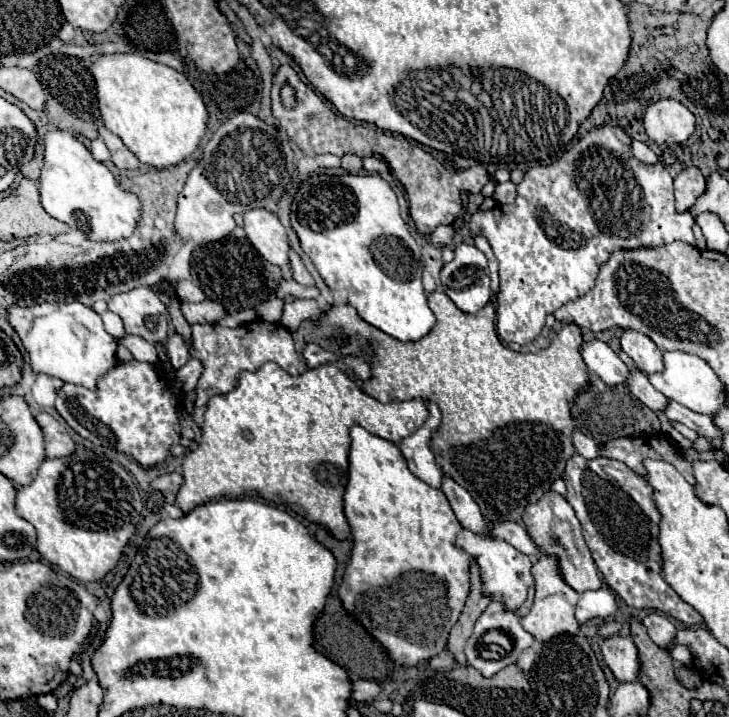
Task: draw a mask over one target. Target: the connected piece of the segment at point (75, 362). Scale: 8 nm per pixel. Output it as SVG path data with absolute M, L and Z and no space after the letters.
M79 300L73 302L41 302L29 308L9 304L5 308L9 326L17 332L29 354L33 372L43 372L63 382L95 388L99 376L117 364L117 340L103 328L101 316Z

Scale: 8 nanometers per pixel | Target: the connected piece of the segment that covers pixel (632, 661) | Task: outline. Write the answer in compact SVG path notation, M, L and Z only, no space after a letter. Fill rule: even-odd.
M611 636L603 640L601 654L619 682L635 682L639 672L637 648L629 636Z

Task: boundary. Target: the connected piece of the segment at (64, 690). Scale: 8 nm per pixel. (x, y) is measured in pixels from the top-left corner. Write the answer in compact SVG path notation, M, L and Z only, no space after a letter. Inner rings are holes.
M69 674L67 679L57 688L52 694L59 700L60 698L65 697L75 689L77 677L73 674Z

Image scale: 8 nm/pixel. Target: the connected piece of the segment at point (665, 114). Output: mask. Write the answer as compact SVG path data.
M671 98L653 102L643 116L643 124L649 138L659 146L683 144L695 132L695 116Z

